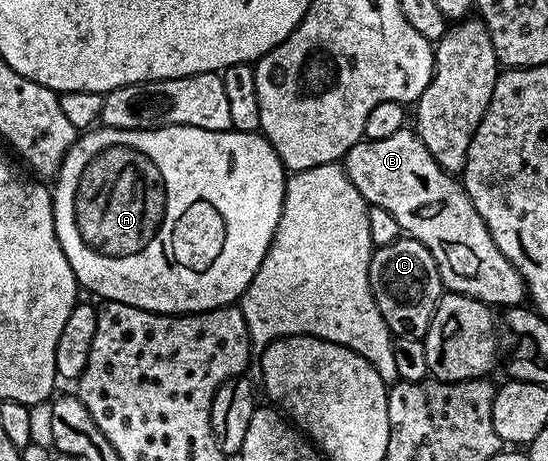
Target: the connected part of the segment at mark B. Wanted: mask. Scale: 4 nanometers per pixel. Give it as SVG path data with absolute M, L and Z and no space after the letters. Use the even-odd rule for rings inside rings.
M404 127L389 135L389 139L361 140L349 147L341 164L353 187L357 187L357 191L361 191L361 195L367 200L368 206L385 207L385 211L389 211L389 215L397 219L400 230L406 236L429 247L429 255L433 255L443 284L450 292L484 301L492 307L519 307L524 304L527 287L523 284L521 275L511 266L509 259L501 255L497 243L493 243L493 235L489 235L481 215L477 215L477 207L473 207L462 184L452 174L445 172L429 155L418 133Z

